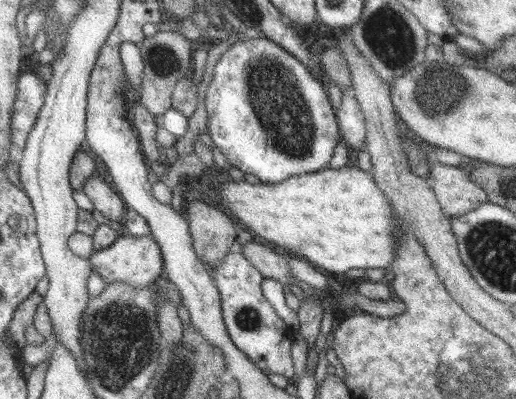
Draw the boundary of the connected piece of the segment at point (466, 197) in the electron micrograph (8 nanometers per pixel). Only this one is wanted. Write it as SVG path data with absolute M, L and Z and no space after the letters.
M435 161L429 167L429 180L445 215L464 215L488 202L487 193L461 166Z

